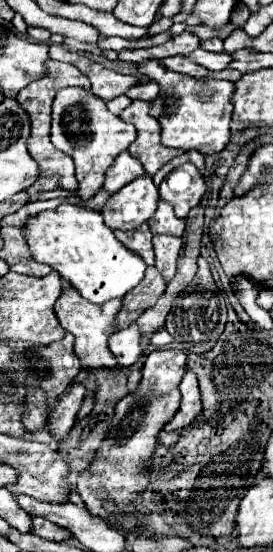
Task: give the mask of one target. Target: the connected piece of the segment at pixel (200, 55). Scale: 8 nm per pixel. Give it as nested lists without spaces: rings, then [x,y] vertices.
[[[196,49],[190,53],[190,59],[200,63],[202,67],[210,69],[210,71],[222,71],[222,69],[228,69],[228,65],[234,61],[232,55],[228,53],[210,53],[210,51],[204,51],[204,49]]]

